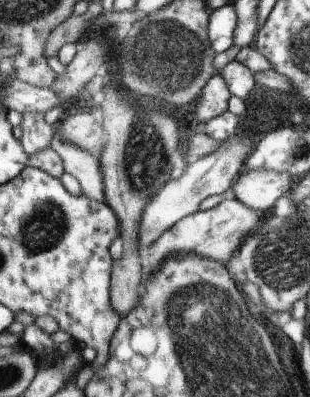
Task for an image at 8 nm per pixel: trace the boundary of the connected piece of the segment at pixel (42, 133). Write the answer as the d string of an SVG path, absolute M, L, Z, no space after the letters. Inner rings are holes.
M28 112L23 116L20 126L23 130L21 142L29 158L32 154L51 147L56 134L56 126L50 126L40 112Z

